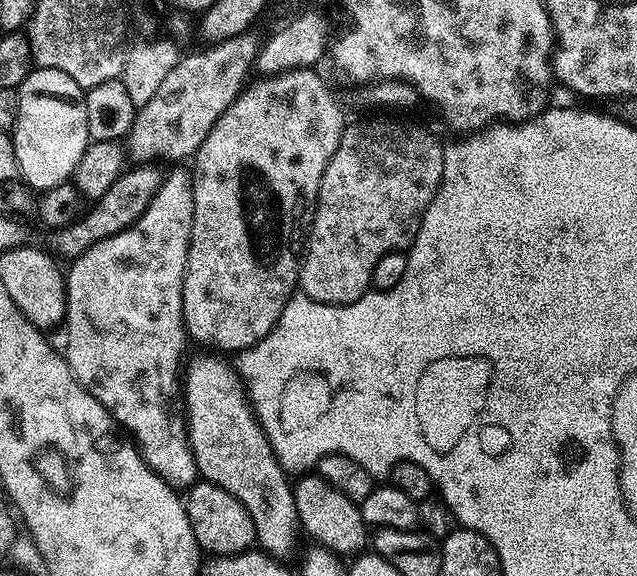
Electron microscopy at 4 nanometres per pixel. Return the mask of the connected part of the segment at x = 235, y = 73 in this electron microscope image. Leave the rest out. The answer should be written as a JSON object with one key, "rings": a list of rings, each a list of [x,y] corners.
{"rings":[[[243,31],[238,37],[219,40],[201,55],[185,54],[180,58],[174,69],[166,73],[166,81],[158,85],[158,93],[136,112],[132,130],[126,136],[131,158],[133,155],[136,161],[158,161],[161,156],[166,159],[195,156],[218,117],[245,90],[244,78],[248,70],[253,70],[261,42],[261,36]]]}

